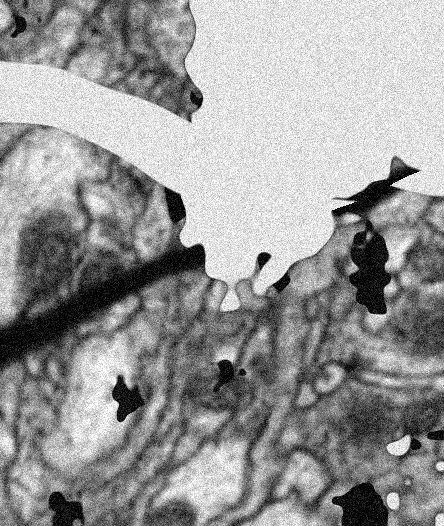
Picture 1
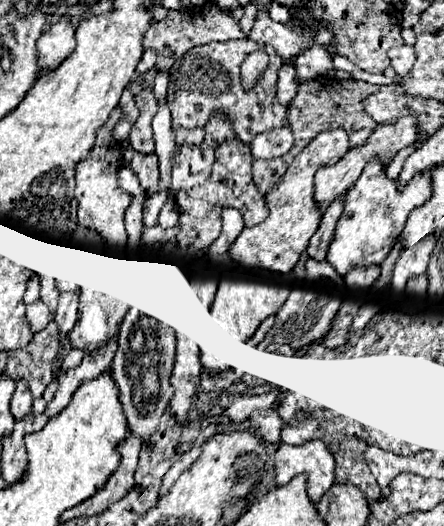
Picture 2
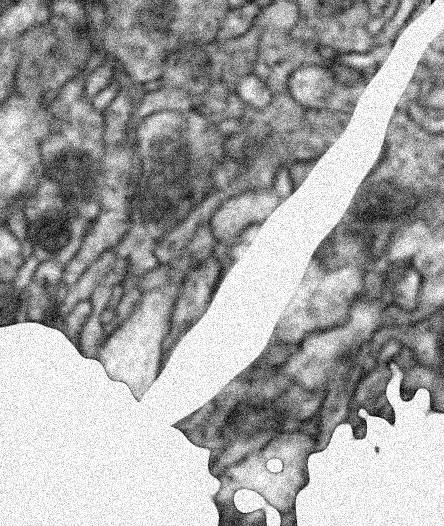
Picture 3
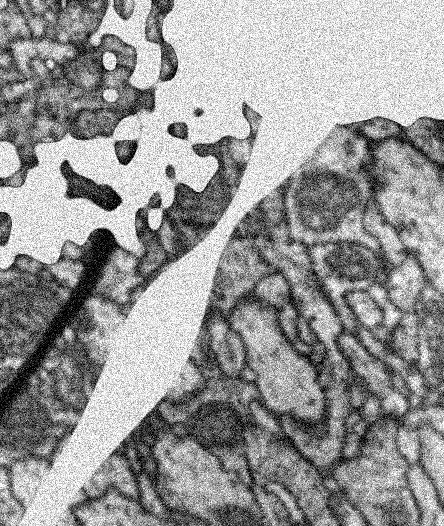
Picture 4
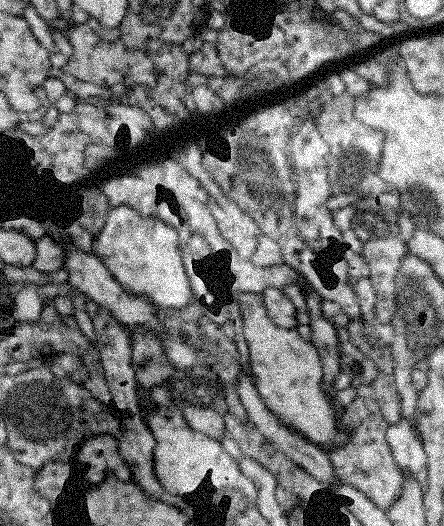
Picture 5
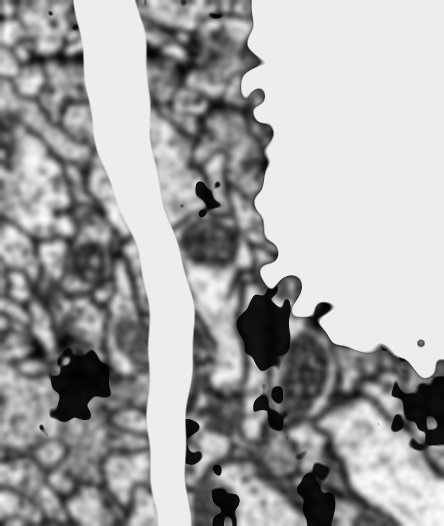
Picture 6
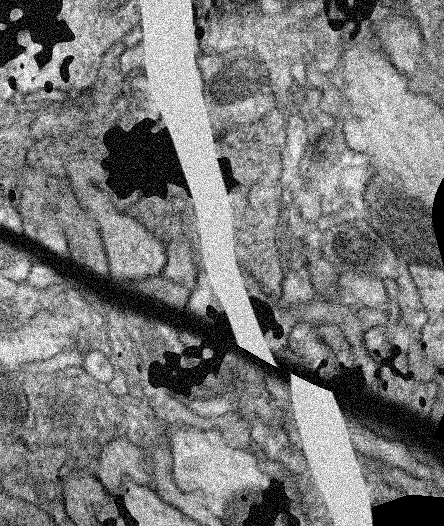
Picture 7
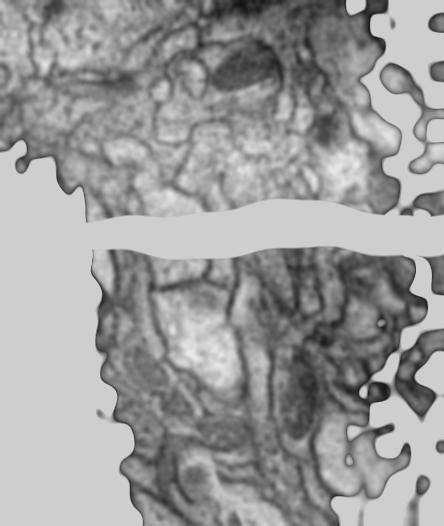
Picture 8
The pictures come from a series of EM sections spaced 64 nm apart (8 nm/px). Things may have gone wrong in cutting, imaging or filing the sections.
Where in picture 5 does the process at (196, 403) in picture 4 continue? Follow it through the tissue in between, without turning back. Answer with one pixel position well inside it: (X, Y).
(150, 367)

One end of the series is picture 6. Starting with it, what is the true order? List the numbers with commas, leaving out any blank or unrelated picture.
6, 2, 8, 7, 1, 5, 3, 4

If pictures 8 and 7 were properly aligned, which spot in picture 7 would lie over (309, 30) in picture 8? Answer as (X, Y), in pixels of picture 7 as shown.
(304, 44)

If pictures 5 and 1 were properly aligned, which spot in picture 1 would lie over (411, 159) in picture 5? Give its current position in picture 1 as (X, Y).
(52, 202)

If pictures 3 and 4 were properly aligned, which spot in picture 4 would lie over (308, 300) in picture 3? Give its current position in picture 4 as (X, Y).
(116, 268)

